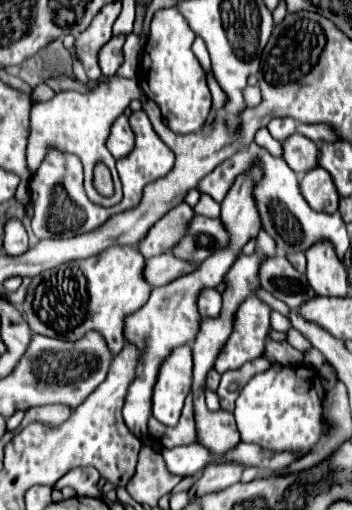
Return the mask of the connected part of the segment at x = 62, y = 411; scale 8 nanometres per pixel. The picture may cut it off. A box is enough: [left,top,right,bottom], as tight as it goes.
[20,404,72,430]

